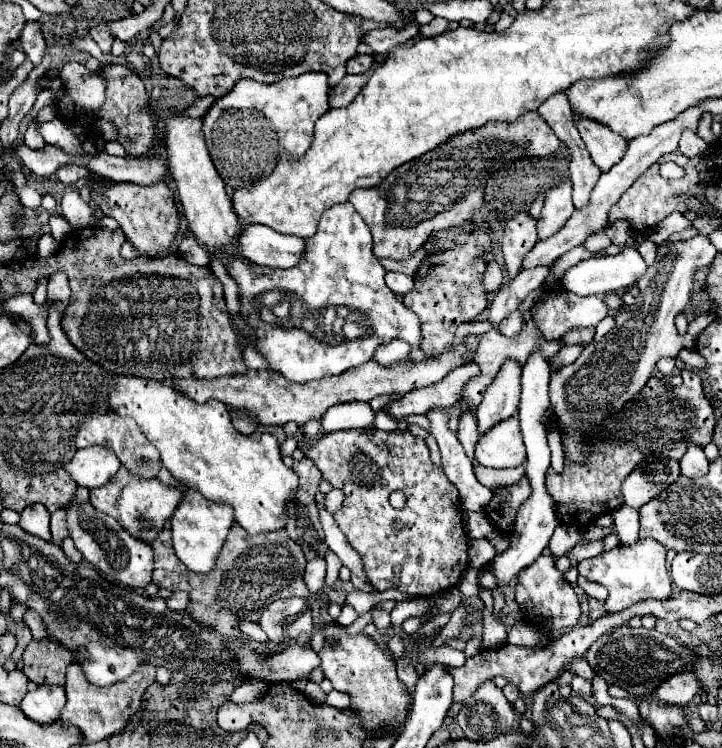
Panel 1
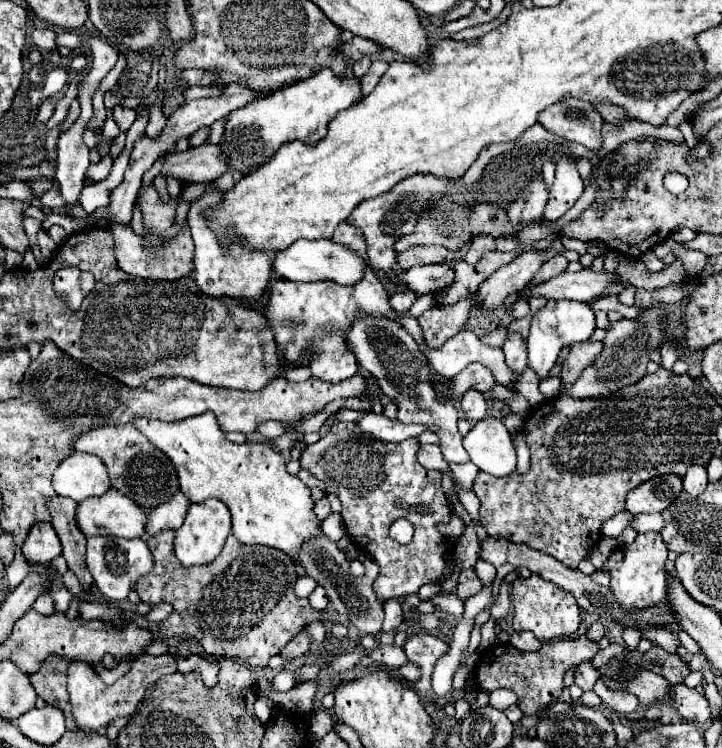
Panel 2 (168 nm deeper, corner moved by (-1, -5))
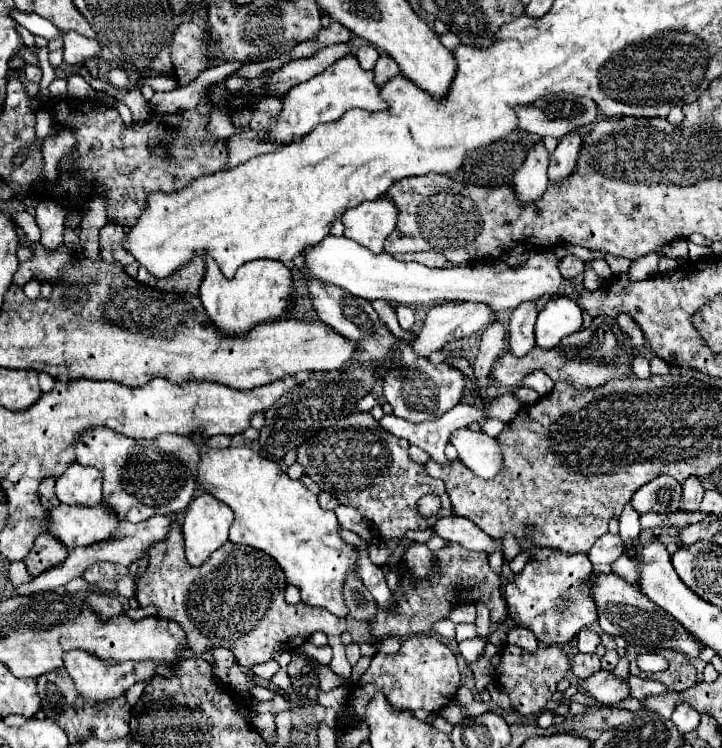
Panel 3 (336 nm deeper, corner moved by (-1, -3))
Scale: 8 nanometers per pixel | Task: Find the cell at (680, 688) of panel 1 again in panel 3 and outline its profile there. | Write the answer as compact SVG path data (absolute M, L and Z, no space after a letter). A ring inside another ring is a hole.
M600 669L596 675L592 675L588 679L578 681L578 685L588 695L592 695L596 701L600 701L604 705L614 705L614 703L618 703L630 695L628 683L616 679L614 673L604 671L604 669Z

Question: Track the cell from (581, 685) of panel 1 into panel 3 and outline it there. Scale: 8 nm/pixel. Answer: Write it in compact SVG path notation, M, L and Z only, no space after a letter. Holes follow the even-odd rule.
M576 653L570 661L570 671L574 677L578 679L588 679L590 675L594 675L596 671L600 671L600 659L598 655L584 655L584 653Z

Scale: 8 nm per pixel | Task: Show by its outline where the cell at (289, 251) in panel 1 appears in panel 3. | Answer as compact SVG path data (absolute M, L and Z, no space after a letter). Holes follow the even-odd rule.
M328 235L322 243L304 251L306 269L302 275L314 275L316 279L324 279L326 283L334 283L338 287L348 289L352 295L376 301L394 301L402 305L416 305L416 303L434 303L434 301L472 301L472 303L486 303L492 311L516 309L520 303L530 299L540 299L542 295L550 297L576 297L576 285L564 279L558 271L558 257L554 251L538 251L528 257L518 267L510 267L504 261L482 261L450 267L450 269L430 269L422 267L420 263L402 263L396 261L388 253L372 253L370 249L354 243L346 237L332 237Z

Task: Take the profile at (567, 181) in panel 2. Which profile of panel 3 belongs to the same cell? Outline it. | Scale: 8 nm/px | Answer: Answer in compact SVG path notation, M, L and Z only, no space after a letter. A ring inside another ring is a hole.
M572 131L570 135L566 135L558 141L556 151L550 155L550 167L548 167L550 181L562 181L568 175L572 175L578 153L580 153L580 143L582 143L580 131Z

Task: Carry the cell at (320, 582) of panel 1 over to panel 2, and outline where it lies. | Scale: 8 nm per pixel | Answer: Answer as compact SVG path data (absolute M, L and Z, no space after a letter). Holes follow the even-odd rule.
M302 575L302 577L298 577L298 581L296 581L296 585L294 585L294 591L298 593L298 597L308 597L314 589L316 589L316 581L312 579L312 577L308 577L308 575Z

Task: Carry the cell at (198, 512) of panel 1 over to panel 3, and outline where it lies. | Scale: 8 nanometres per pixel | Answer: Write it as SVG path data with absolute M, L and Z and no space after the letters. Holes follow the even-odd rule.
M208 493L196 497L188 505L182 523L182 535L186 543L186 561L192 567L202 565L210 553L228 541L232 519L232 509Z

